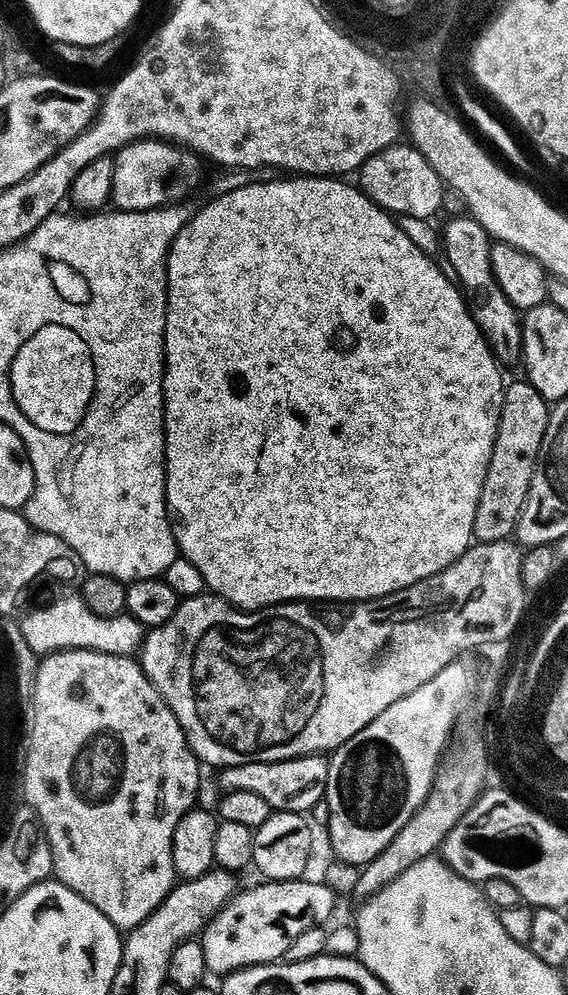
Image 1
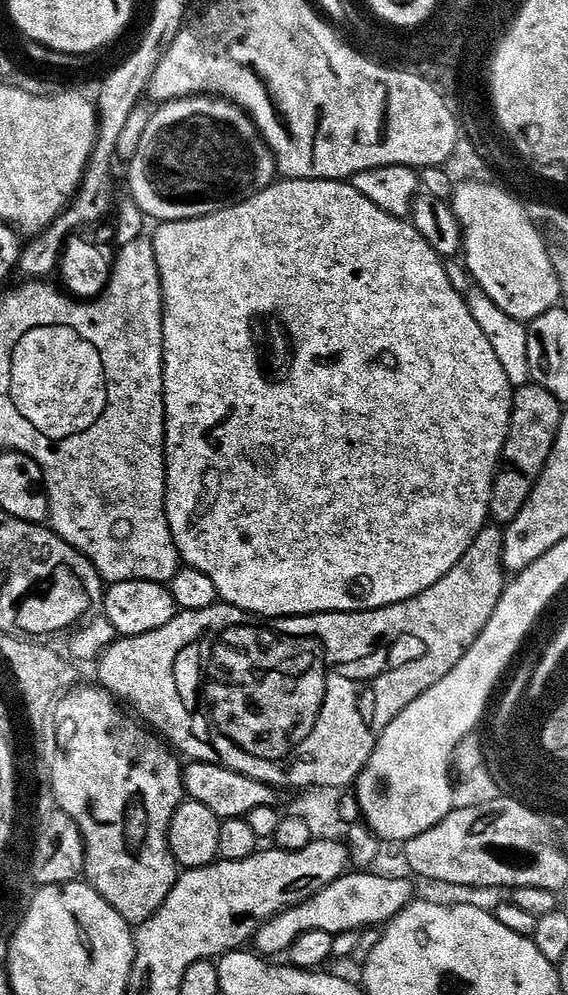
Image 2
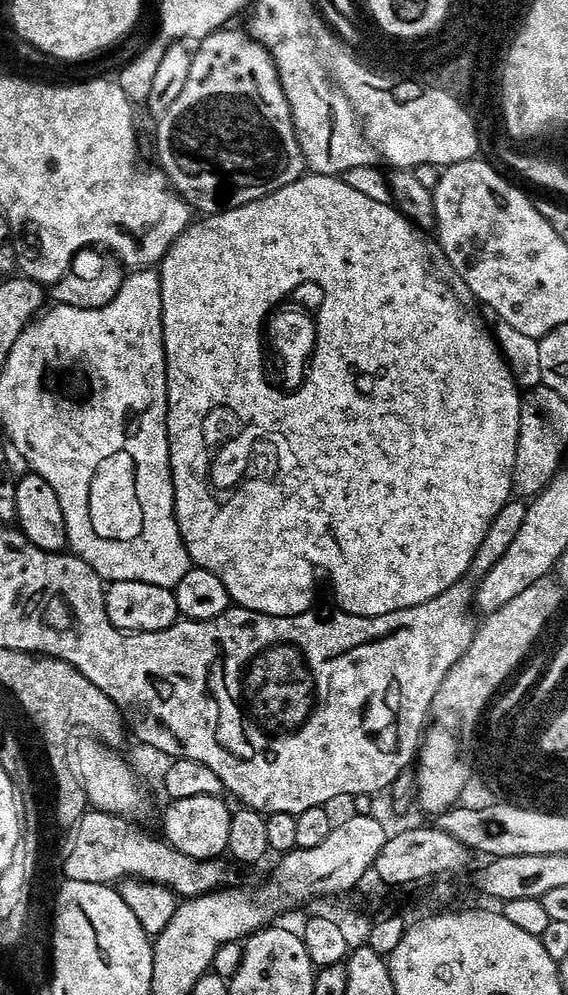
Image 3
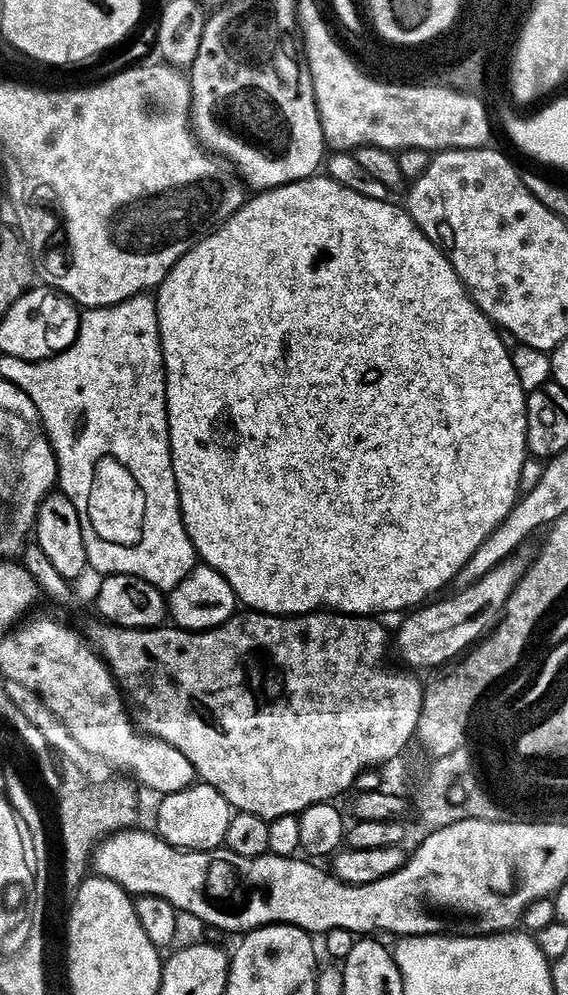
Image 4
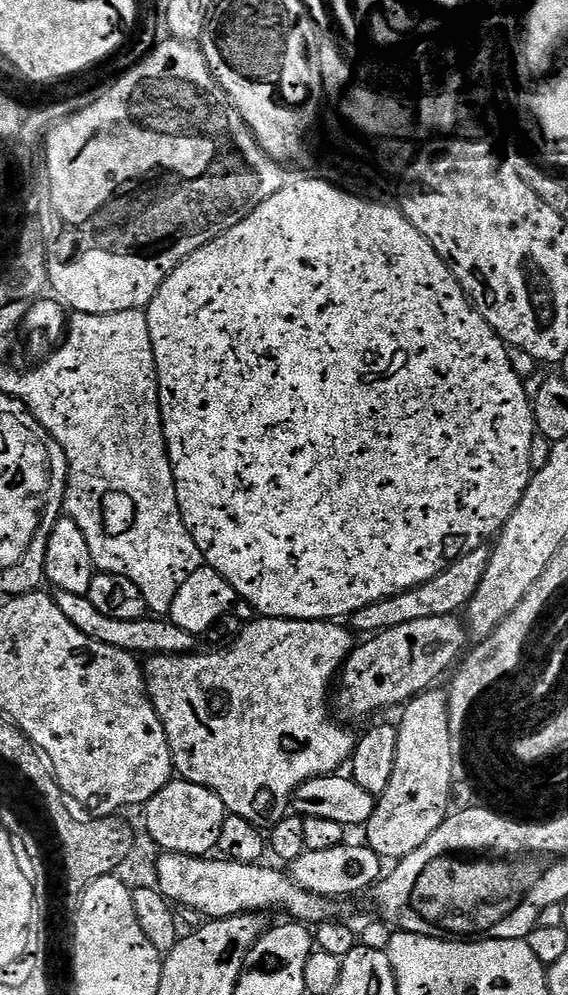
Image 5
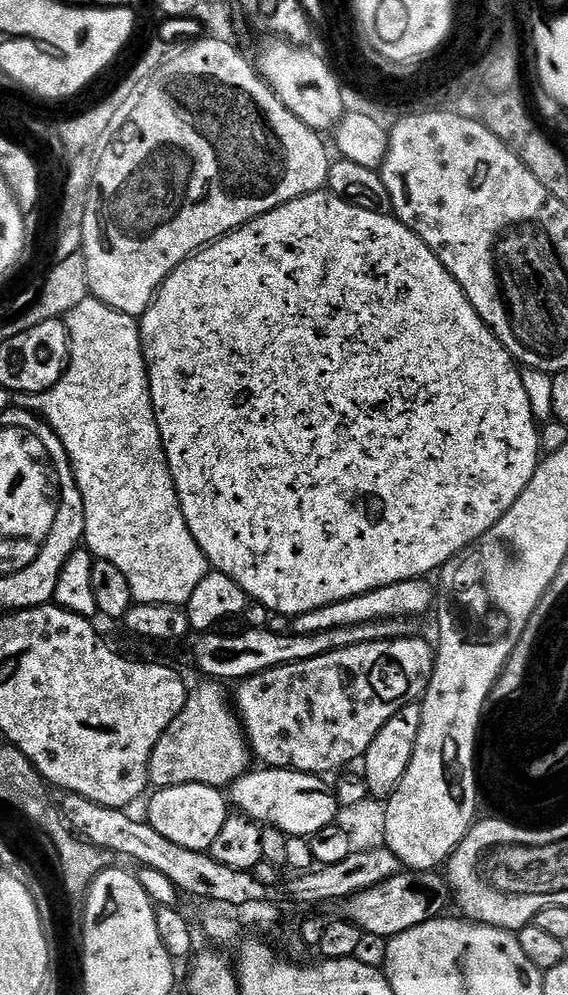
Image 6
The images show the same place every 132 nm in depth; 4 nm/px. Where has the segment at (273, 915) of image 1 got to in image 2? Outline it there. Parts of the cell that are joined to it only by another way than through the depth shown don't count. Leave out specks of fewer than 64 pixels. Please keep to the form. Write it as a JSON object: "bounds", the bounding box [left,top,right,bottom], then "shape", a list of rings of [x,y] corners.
{"bounds":[254,870,417,958],"shape":[[[368,870],[349,871],[347,874],[340,876],[336,881],[330,882],[328,886],[317,893],[316,896],[313,896],[311,900],[302,900],[300,904],[280,912],[272,920],[265,921],[257,929],[254,937],[255,951],[268,958],[276,958],[279,952],[282,952],[282,954],[287,953],[295,940],[302,935],[306,935],[308,931],[326,931],[336,937],[341,932],[355,932],[357,930],[369,929],[373,926],[387,926],[405,906],[412,903],[417,895],[416,888],[410,881],[403,880],[400,876],[371,876],[370,873],[372,872]]]}

